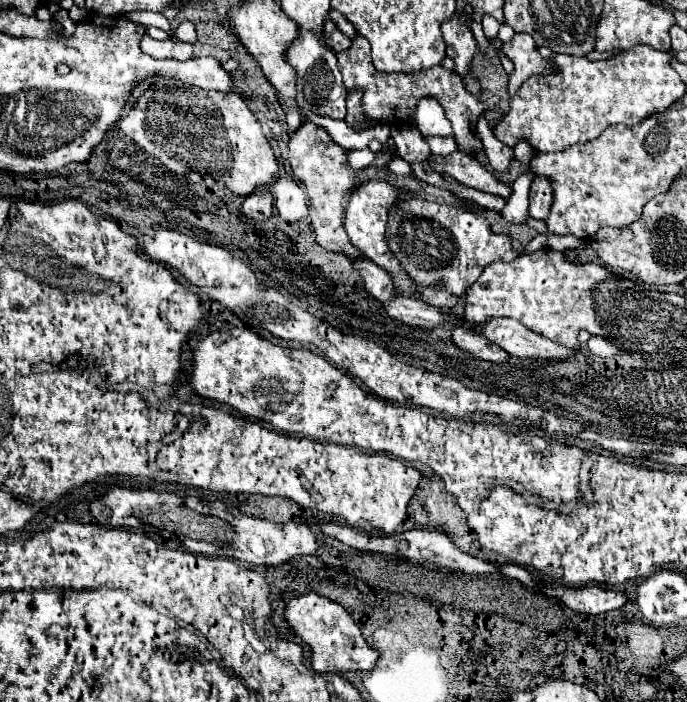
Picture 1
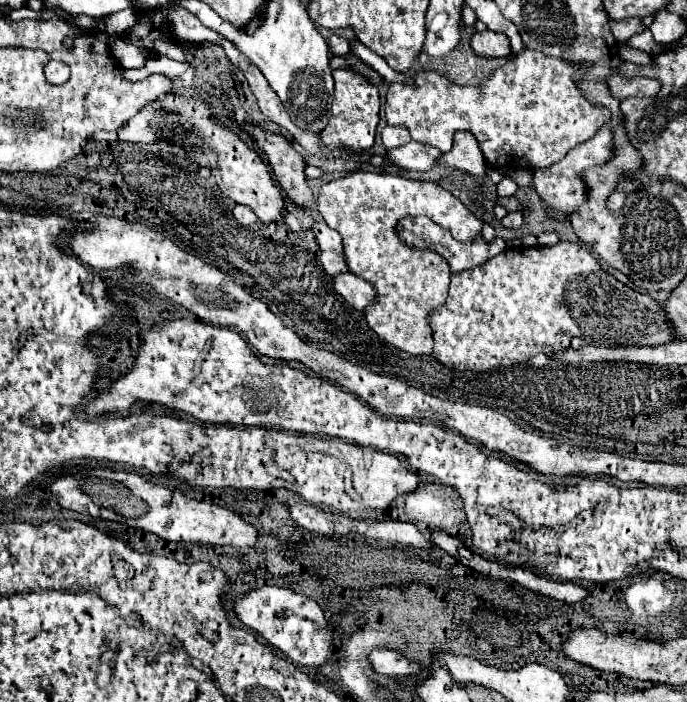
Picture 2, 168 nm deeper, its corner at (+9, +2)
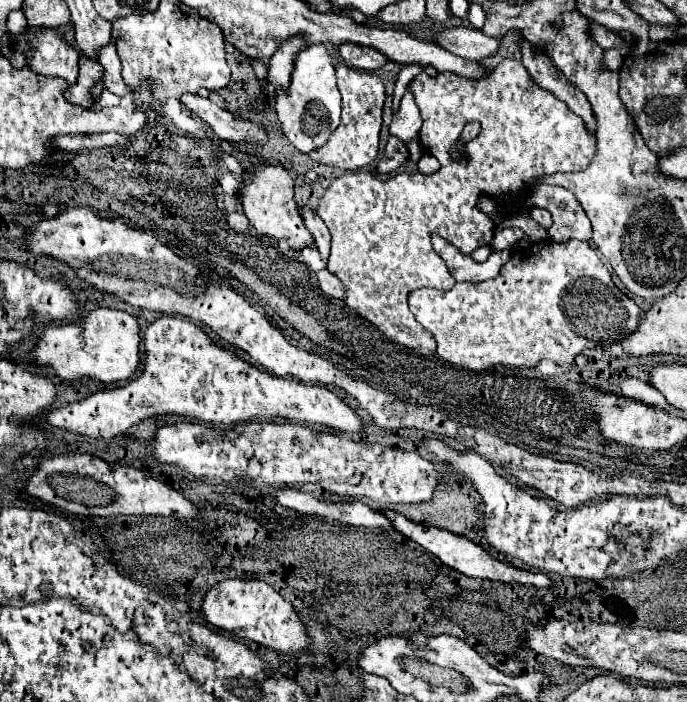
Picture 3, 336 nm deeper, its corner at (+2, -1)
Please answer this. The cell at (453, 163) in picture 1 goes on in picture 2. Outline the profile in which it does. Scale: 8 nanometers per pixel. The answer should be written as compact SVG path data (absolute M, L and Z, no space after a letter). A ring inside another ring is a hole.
M407 142L397 148L389 148L385 152L385 158L393 162L393 166L403 170L429 170L437 162L441 152L433 146L419 144L419 142Z

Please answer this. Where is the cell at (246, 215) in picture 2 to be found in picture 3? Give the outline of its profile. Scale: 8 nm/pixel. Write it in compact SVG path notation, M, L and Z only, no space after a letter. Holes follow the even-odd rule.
M232 213L232 215L228 215L228 225L236 233L244 233L244 231L248 231L250 221L248 221L248 217L244 217L244 213Z

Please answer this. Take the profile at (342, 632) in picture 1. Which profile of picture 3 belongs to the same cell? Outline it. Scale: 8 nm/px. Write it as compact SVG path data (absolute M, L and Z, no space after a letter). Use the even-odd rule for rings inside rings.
M226 579L214 585L202 603L202 613L208 623L236 635L242 639L256 641L264 647L276 649L286 655L304 653L312 647L312 637L306 631L306 625L300 621L296 609L282 599L270 585L264 581L240 581Z

